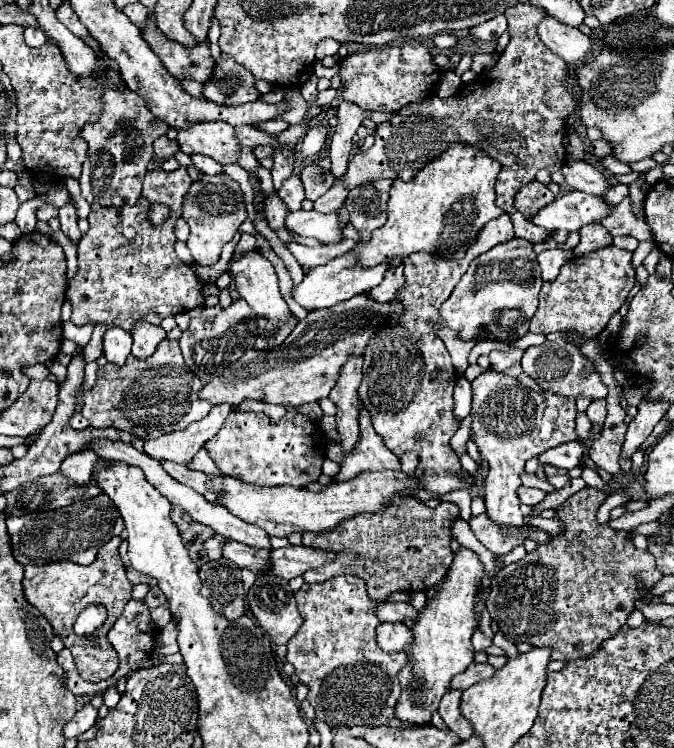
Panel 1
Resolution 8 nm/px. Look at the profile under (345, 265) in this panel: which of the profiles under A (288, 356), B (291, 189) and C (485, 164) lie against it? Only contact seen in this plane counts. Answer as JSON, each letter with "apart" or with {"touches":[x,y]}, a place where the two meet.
{"A":{"touches":[340,302]},"B":"apart","C":{"touches":[369,266]}}

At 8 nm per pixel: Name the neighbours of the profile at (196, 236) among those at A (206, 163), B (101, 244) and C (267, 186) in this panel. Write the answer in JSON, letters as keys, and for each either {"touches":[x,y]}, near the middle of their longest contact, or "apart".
{"A":{"touches":[214,174]},"B":{"touches":[184,198]},"C":"apart"}

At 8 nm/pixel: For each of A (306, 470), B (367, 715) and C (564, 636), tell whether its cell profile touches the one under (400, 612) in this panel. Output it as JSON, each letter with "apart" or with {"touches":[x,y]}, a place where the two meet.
{"A":"apart","B":{"touches":[375,614]},"C":"apart"}

